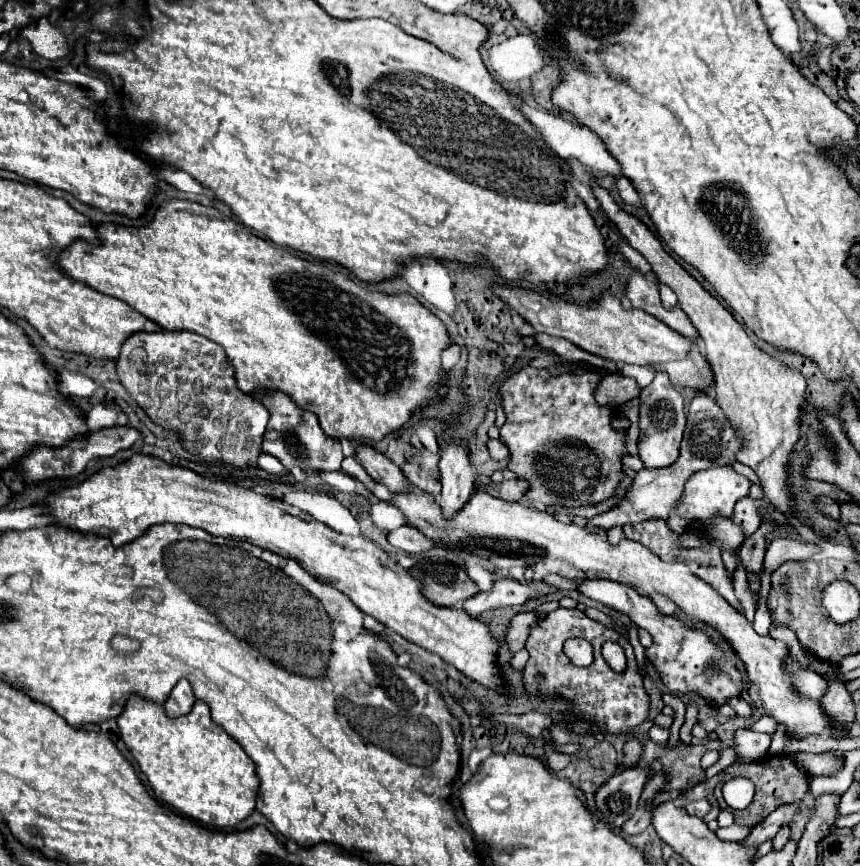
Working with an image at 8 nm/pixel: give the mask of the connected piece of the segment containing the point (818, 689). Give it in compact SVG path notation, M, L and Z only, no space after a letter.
M787 656L787 664L793 668L793 674L797 678L797 688L803 694L807 694L811 698L823 698L825 696L825 692L829 690L829 682L827 680L823 680L817 672L813 672L809 668L803 668L801 664L793 662L789 656Z

